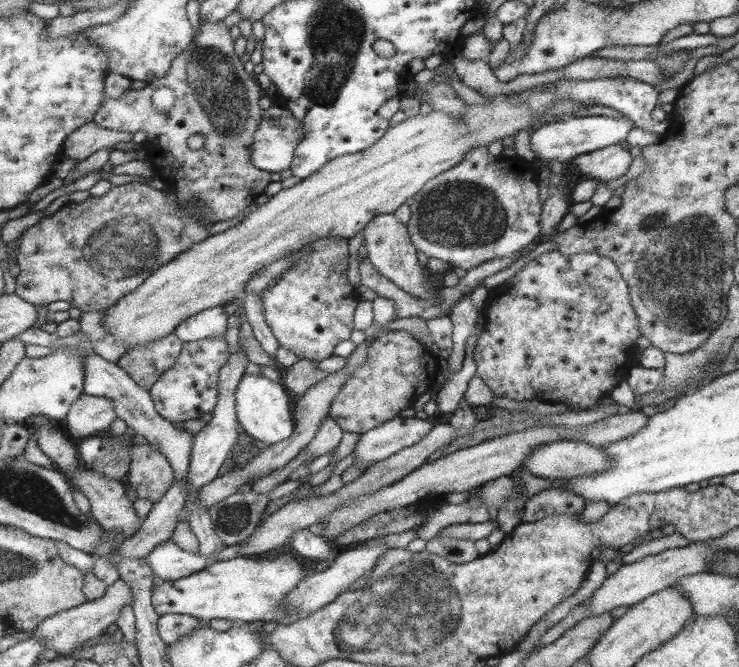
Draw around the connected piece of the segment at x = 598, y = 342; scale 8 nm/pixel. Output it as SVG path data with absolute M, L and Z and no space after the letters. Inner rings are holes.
M556 251L544 253L530 261L520 269L512 279L491 289L480 312L486 313L485 331L480 335L478 344L474 349L474 358L477 363L477 376L482 379L486 386L492 389L496 397L511 398L522 402L538 400L544 403L559 403L568 406L570 411L582 411L598 406L609 398L613 390L620 386L621 382L628 379L632 373L633 363L636 362L636 352L640 350L640 334L638 328L638 316L631 305L629 288L626 279L611 258L606 258L593 252L581 252L580 254L562 254Z

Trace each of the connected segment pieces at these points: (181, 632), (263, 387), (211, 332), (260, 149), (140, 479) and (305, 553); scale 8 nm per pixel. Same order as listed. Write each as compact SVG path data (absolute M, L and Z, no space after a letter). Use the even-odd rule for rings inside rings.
M164 614L158 622L160 639L166 645L176 644L176 642L180 642L180 638L184 640L184 635L194 633L196 629L206 626L208 626L208 622L200 622L198 618L188 614Z
M247 374L238 384L236 390L236 415L240 428L244 429L250 438L264 442L267 446L287 441L295 432L296 424L290 413L290 396L282 386L263 375Z
M223 305L215 306L181 321L174 333L183 343L223 336L226 334L228 317Z
M274 103L264 110L252 144L252 164L270 174L290 168L302 134L301 126L286 107Z
M143 442L134 444L132 451L130 470L128 471L126 482L136 487L138 499L152 500L156 504L168 492L167 490L173 486L172 467L164 455L157 454L154 449L148 448L148 444Z
M301 528L291 534L292 543L288 547L293 552L300 554L305 560L316 560L316 562L332 562L339 555L334 551L326 539L317 536L305 528Z

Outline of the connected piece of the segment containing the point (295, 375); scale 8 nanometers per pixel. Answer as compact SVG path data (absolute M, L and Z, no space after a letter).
M308 359L298 360L291 368L288 368L286 378L284 378L284 386L288 387L293 395L301 396L306 394L312 386L318 385L320 381L331 376L319 370L316 363L308 361Z

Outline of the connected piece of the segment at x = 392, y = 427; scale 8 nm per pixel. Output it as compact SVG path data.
M417 417L393 418L392 421L360 435L352 452L356 460L353 465L368 468L370 464L386 460L398 451L418 444L432 428L432 423Z

